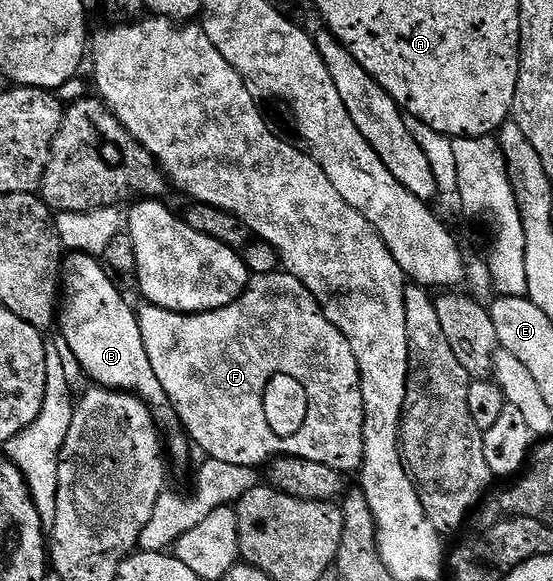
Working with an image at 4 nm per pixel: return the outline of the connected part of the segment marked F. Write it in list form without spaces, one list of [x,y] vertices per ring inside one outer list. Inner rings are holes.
[[[286,273],[251,275],[247,288],[239,294],[237,301],[233,301],[229,306],[216,311],[202,311],[199,315],[183,315],[179,311],[161,309],[149,302],[144,302],[142,306],[143,308],[141,306],[138,308],[137,314],[141,329],[141,341],[145,341],[145,353],[149,353],[149,365],[153,365],[153,373],[157,373],[157,381],[161,381],[161,389],[165,389],[165,393],[169,397],[171,407],[175,410],[175,419],[178,422],[183,422],[181,427],[187,438],[198,450],[200,447],[204,451],[202,454],[206,458],[229,461],[229,465],[258,468],[281,455],[292,455],[298,459],[321,461],[321,465],[329,465],[329,469],[337,469],[344,473],[358,472],[362,468],[363,398],[359,388],[357,357],[353,357],[353,349],[349,349],[349,341],[345,341],[341,329],[337,329],[337,325],[333,325],[329,321],[329,317],[325,317],[325,313],[319,307],[319,302],[313,297],[313,293],[309,293],[309,289],[305,289],[305,285],[301,285],[301,281],[297,281],[297,277]],[[274,375],[288,375],[293,377],[293,381],[301,381],[301,385],[309,397],[309,417],[305,417],[305,425],[301,425],[299,433],[288,439],[277,437],[277,433],[273,433],[273,429],[269,429],[269,421],[265,421],[263,394],[265,393],[265,385]]]

